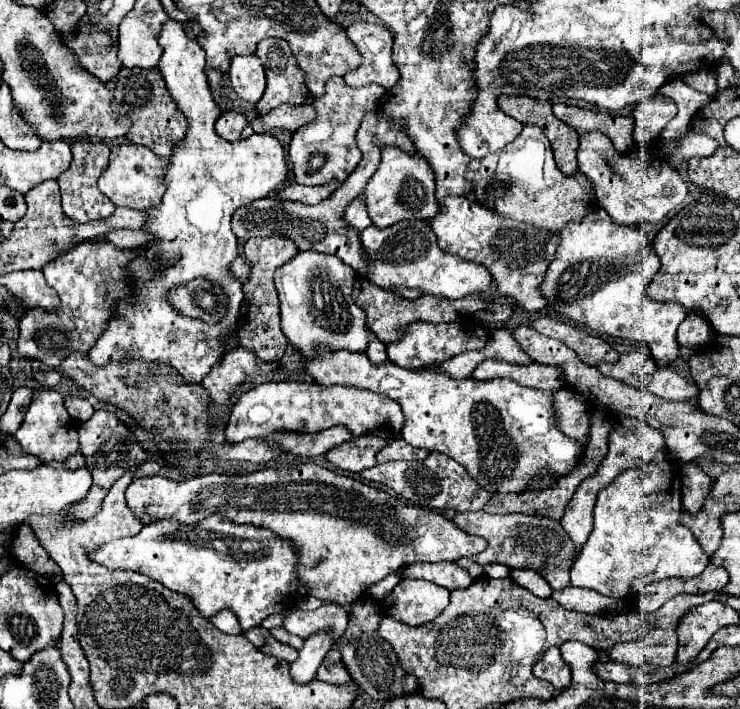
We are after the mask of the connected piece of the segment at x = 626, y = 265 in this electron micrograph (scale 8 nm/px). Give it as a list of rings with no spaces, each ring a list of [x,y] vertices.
[[[598,208],[584,216],[582,222],[570,222],[558,232],[560,244],[556,248],[556,258],[546,270],[546,276],[540,284],[540,294],[548,300],[548,306],[554,306],[554,312],[570,318],[578,326],[586,326],[592,332],[608,334],[614,338],[638,340],[650,346],[650,352],[658,366],[666,366],[678,356],[676,330],[686,318],[686,308],[674,302],[652,302],[646,294],[646,286],[660,268],[660,260],[654,248],[646,242],[644,234],[636,226],[618,226],[610,216]]]

